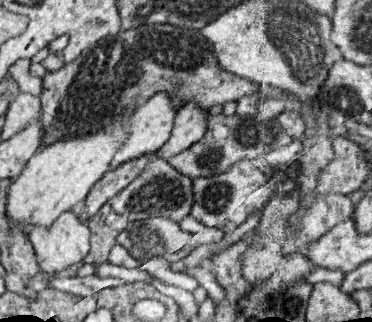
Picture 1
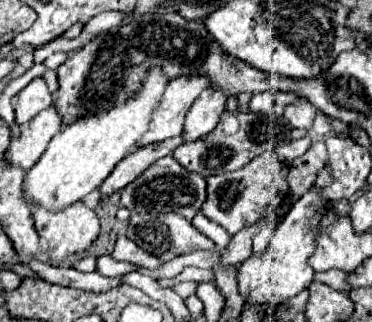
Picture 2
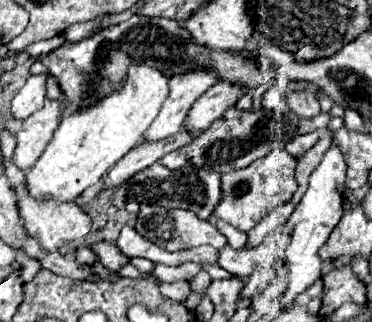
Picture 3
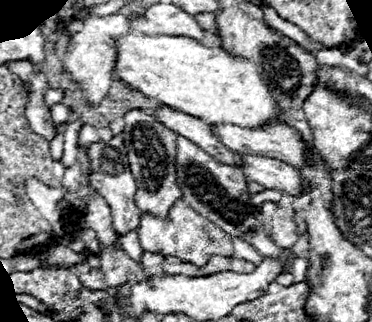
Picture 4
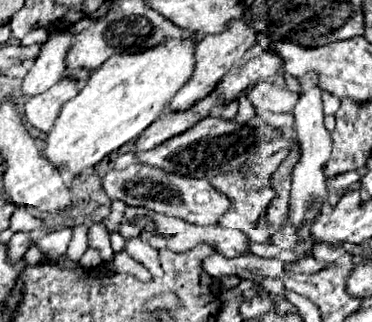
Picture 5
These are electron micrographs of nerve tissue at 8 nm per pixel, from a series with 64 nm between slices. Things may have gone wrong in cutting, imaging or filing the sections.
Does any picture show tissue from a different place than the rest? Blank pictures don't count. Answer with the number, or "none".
none

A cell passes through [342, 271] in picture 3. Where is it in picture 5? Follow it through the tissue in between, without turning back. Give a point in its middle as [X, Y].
[368, 280]

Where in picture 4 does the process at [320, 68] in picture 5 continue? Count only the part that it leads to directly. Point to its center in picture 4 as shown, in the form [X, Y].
[342, 279]

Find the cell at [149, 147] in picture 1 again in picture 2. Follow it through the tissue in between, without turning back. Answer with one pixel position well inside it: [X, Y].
[169, 122]

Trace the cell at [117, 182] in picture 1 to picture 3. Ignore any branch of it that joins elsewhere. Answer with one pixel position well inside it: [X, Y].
[143, 157]

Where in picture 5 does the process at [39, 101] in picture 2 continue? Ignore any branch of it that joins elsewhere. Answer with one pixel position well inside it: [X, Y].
[51, 65]

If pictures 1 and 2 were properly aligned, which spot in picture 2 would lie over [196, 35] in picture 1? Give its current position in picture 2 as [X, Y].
[204, 30]

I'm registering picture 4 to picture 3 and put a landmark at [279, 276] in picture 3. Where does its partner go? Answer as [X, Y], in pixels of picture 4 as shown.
[115, 291]

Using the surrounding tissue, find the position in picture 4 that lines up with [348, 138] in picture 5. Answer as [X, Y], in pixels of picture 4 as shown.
[282, 305]

